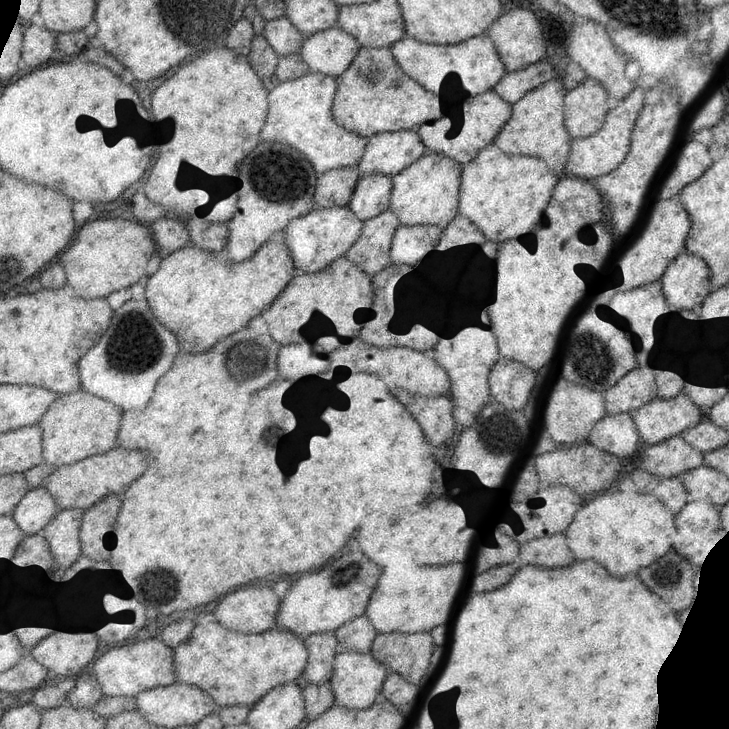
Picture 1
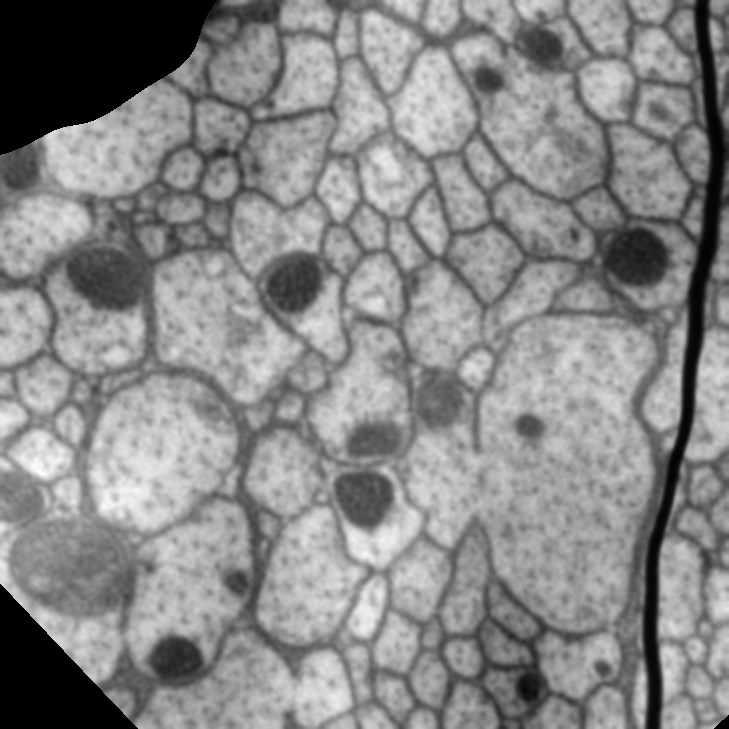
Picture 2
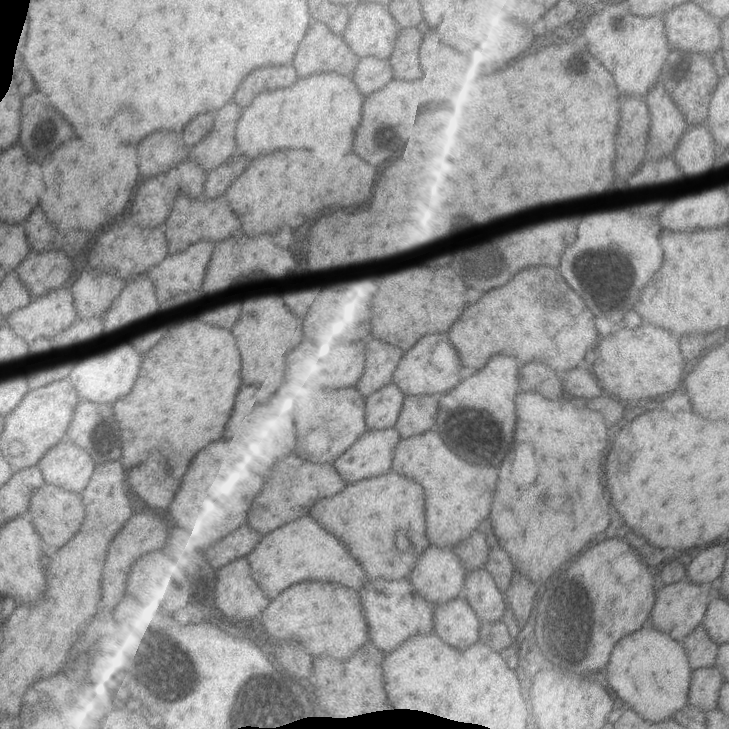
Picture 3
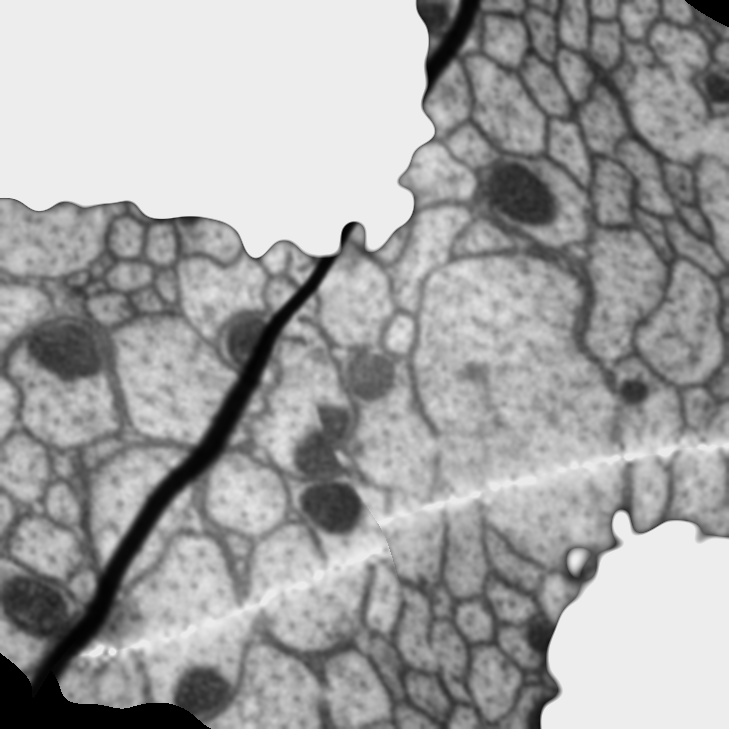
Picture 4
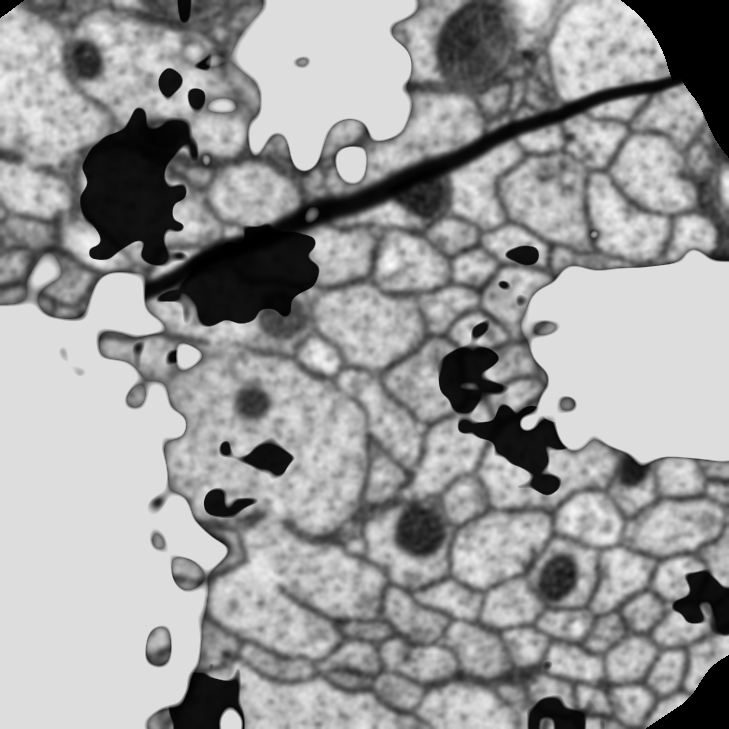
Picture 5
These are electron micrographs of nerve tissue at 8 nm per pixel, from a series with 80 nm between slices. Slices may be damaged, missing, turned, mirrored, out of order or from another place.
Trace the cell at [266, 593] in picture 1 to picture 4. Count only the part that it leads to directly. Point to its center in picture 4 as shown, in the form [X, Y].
[651, 493]

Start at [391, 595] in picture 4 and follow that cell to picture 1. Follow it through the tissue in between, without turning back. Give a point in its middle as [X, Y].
[4, 408]

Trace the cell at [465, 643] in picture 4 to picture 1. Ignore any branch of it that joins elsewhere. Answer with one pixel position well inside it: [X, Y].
[1, 496]

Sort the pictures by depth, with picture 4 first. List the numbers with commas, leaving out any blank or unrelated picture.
4, 2, 3, 5, 1

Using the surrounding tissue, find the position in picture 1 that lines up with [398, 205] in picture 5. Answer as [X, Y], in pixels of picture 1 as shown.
[281, 202]

